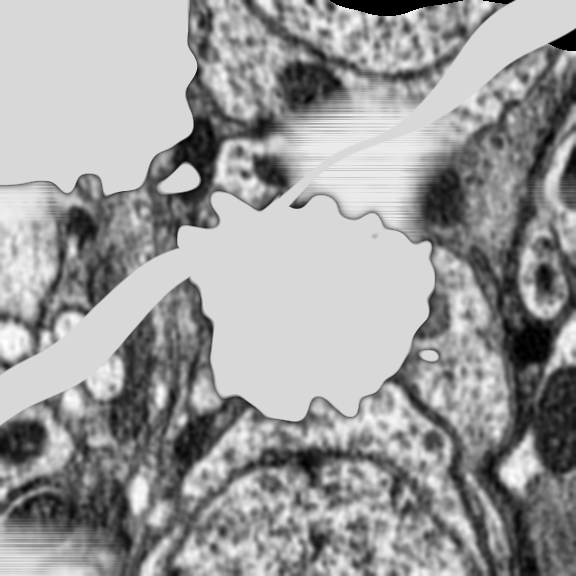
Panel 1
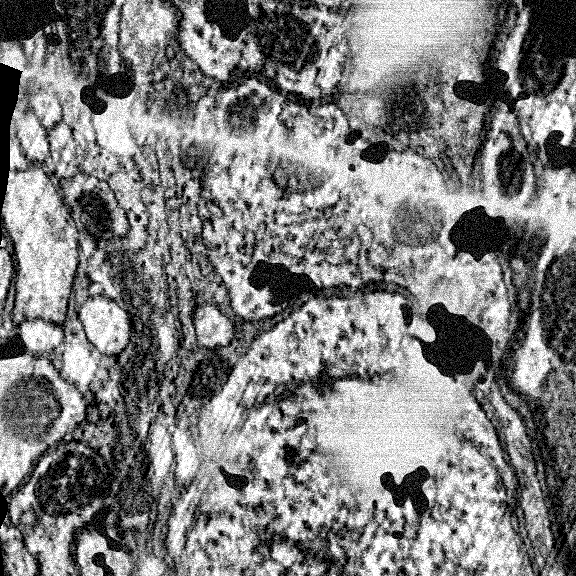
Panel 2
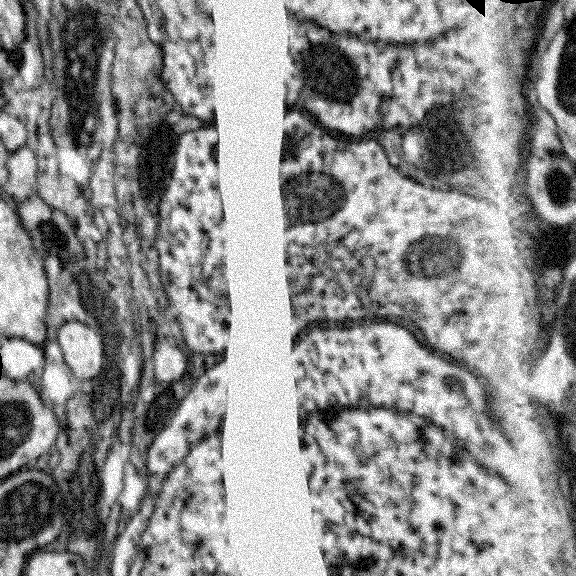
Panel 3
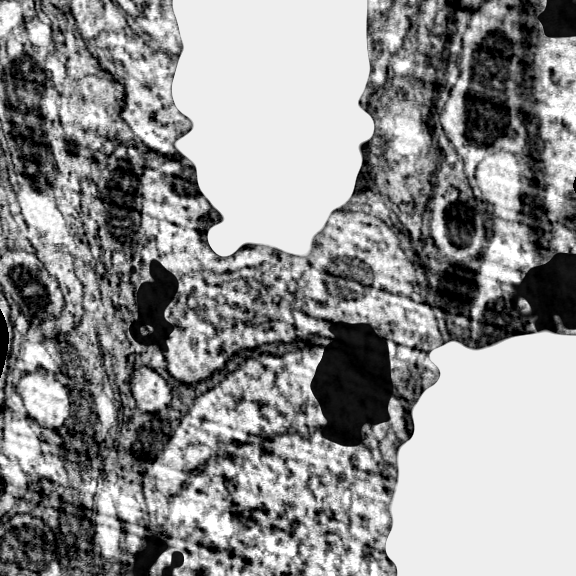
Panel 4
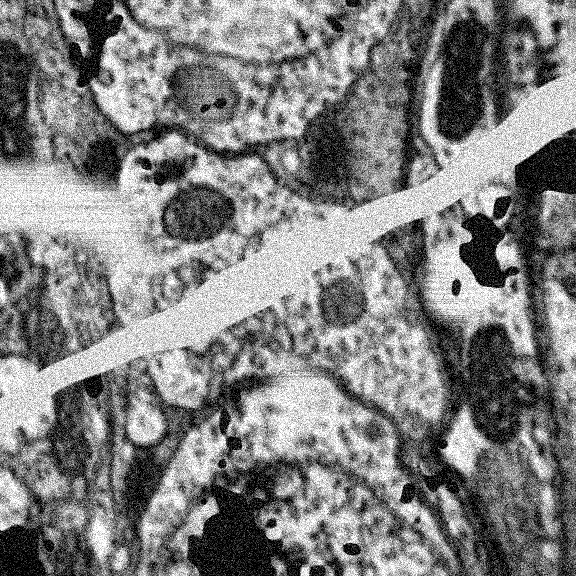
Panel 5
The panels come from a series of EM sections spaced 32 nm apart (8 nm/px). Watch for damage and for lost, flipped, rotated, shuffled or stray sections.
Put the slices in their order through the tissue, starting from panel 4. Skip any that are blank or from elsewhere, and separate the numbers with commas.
4, 2, 3, 1, 5

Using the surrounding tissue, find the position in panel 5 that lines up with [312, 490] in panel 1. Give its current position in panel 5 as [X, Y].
[270, 505]

